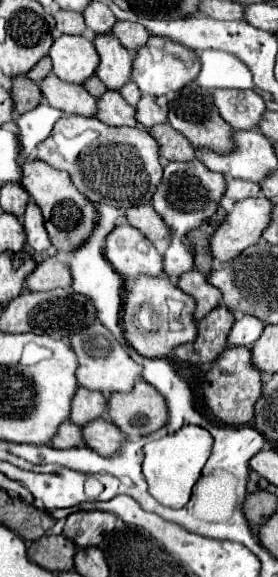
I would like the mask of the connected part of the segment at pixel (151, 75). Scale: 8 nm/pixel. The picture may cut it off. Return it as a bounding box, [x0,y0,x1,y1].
[132,35,200,95]

